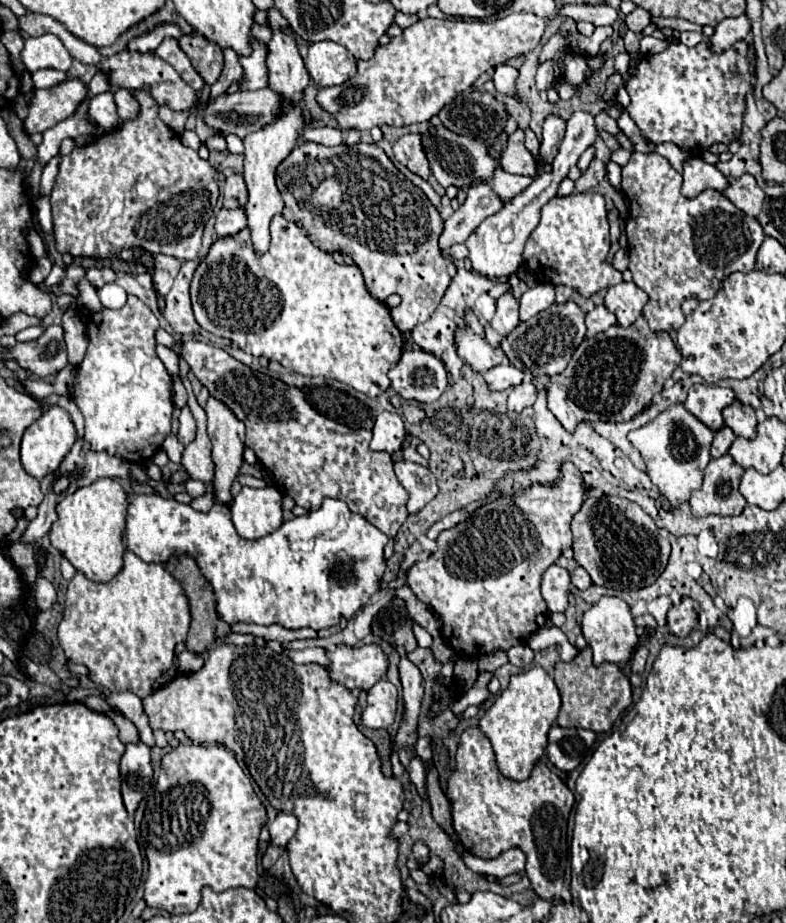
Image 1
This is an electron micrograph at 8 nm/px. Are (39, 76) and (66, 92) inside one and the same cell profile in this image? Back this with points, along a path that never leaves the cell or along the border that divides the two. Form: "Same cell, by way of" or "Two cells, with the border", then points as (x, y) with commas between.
Two cells, with the border (34, 88), (48, 89), (51, 87), (56, 87), (57, 85), (60, 85), (61, 83), (63, 83), (63, 81), (66, 81), (68, 79)

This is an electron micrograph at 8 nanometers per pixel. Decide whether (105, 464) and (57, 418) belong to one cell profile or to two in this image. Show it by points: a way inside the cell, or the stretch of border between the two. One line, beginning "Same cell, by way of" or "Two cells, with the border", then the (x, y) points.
Two cells, with the border (53, 473), (57, 472), (57, 469), (60, 467), (60, 464), (68, 455), (68, 452), (73, 448), (73, 445), (75, 444), (75, 441), (78, 438)

